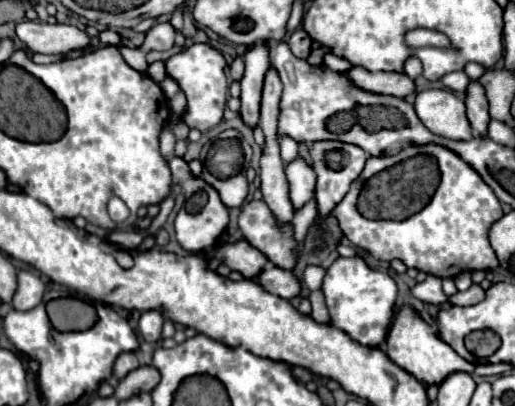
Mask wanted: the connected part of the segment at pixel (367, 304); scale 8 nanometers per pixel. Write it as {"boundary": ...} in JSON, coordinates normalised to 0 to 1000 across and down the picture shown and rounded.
{"boundary":[[[658,633],[635,663],[623,717],[631,727],[631,746],[647,805],[678,820],[701,850],[717,850],[717,855],[740,850],[740,840],[751,825],[771,732],[771,702],[751,672],[717,663],[701,633],[682,633],[682,638]]]}

